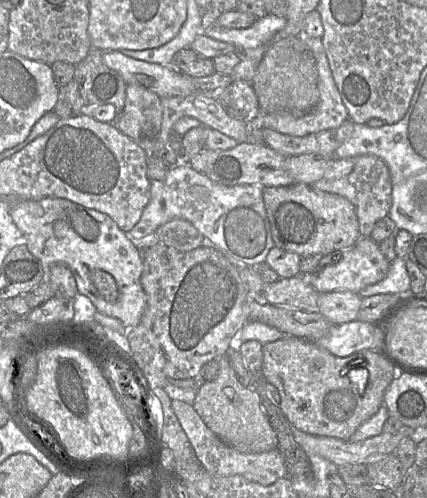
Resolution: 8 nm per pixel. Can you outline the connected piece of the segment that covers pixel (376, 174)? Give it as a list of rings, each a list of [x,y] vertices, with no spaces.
[[[375,155],[333,158],[323,177],[311,185],[314,189],[345,197],[355,207],[362,237],[370,237],[376,224],[389,215],[393,183],[384,160]]]

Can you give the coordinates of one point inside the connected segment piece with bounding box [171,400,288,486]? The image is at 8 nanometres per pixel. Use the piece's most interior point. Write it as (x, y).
(220, 460)

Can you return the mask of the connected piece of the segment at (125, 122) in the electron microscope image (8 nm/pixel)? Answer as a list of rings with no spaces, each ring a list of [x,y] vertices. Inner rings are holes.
[[[130,84],[126,100],[113,125],[135,142],[156,139],[162,125],[161,97],[143,86]]]

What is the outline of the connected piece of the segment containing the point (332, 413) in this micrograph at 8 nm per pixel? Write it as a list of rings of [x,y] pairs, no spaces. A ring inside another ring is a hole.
[[[286,335],[263,345],[263,379],[274,385],[281,397],[280,409],[293,428],[316,436],[349,440],[358,427],[377,413],[383,405],[384,394],[398,372],[378,350],[362,350],[347,357],[338,357],[318,346],[314,341]],[[352,367],[365,367],[369,372],[363,393],[351,383],[348,371]]]

